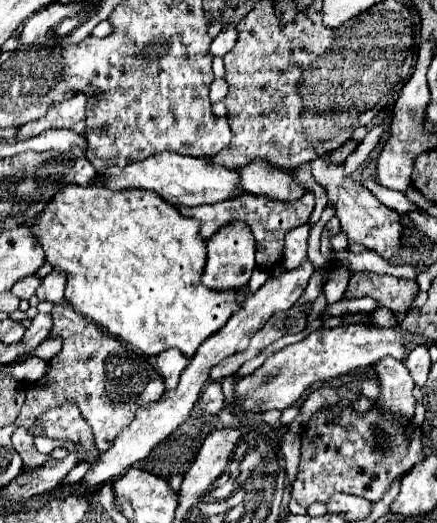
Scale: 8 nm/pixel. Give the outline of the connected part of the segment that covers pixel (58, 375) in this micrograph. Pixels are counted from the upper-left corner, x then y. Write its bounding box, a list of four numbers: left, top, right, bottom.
[17,302,165,452]

